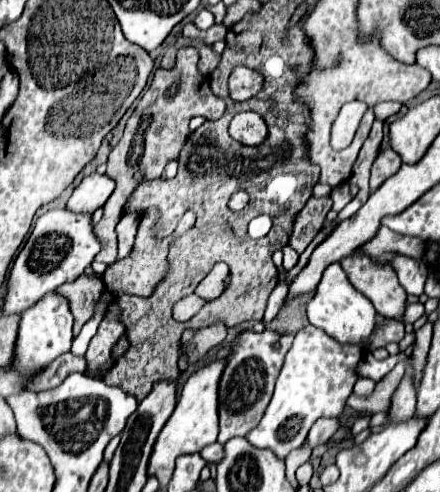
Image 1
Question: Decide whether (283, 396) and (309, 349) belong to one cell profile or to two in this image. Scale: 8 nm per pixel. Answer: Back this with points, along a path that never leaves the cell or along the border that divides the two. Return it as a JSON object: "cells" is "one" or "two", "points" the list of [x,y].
{"cells":"one","points":[[297,372]]}

